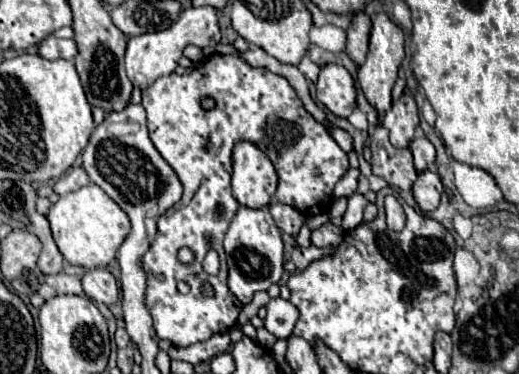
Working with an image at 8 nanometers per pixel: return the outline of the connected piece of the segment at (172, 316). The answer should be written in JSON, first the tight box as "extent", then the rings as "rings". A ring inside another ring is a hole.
{"extent":[143,53,349,347],"rings":[[[215,53],[207,57],[203,65],[197,67],[189,75],[171,73],[171,75],[159,77],[151,87],[143,91],[143,107],[147,111],[147,127],[149,127],[149,137],[153,145],[163,155],[163,159],[175,169],[175,173],[179,175],[185,187],[183,199],[175,207],[171,207],[165,215],[159,217],[157,237],[153,245],[147,249],[147,253],[143,255],[143,271],[147,273],[145,307],[151,313],[153,329],[159,339],[169,339],[175,347],[189,347],[193,343],[207,341],[215,333],[229,333],[237,325],[237,317],[243,307],[237,301],[237,309],[235,309],[235,295],[227,287],[227,263],[225,263],[225,251],[223,251],[223,235],[227,227],[231,225],[235,211],[241,207],[231,193],[233,145],[237,141],[255,143],[271,159],[279,175],[277,201],[295,207],[305,217],[313,217],[313,215],[329,211],[331,199],[333,199],[333,187],[349,171],[349,161],[347,161],[347,153],[337,145],[337,141],[329,135],[329,131],[321,123],[317,123],[311,117],[311,113],[307,113],[295,89],[289,85],[285,77],[275,75],[265,67],[251,67],[247,61],[243,61],[237,55]],[[203,97],[215,99],[213,111],[201,109]],[[181,247],[187,247],[193,251],[195,255],[193,263],[185,265],[177,259],[177,251]],[[209,249],[217,251],[221,259],[221,267],[217,275],[207,275],[201,267]],[[181,281],[189,285],[189,293],[181,293],[177,289]],[[203,283],[209,283],[213,287],[213,295],[203,295],[201,291]]]}

